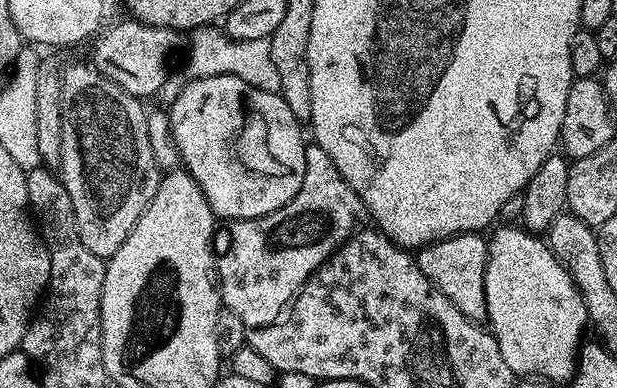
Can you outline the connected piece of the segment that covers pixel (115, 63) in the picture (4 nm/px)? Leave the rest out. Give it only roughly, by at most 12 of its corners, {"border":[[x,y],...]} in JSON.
{"border":[[133,20],[101,31],[92,65],[153,99],[179,31]]}

